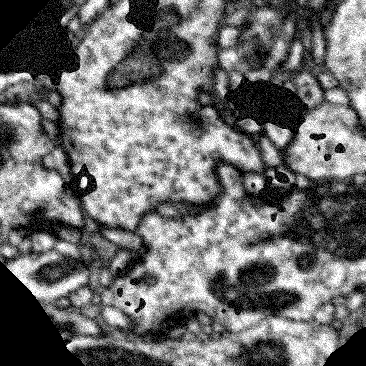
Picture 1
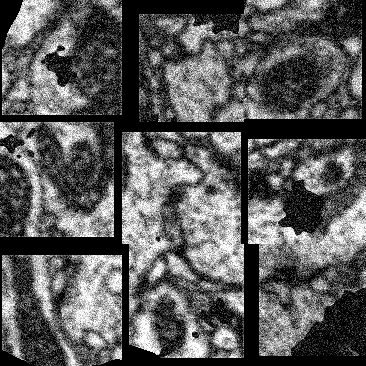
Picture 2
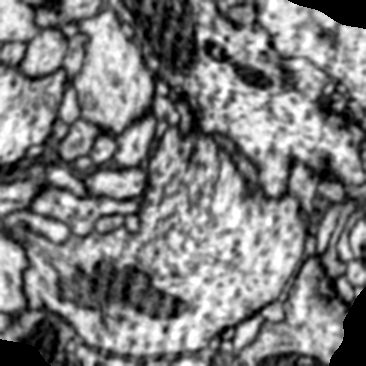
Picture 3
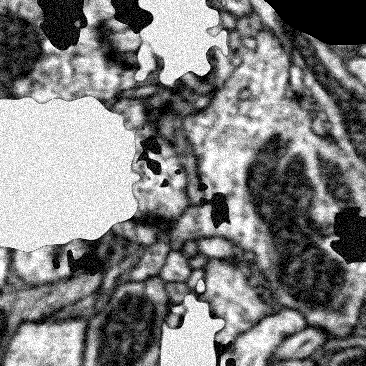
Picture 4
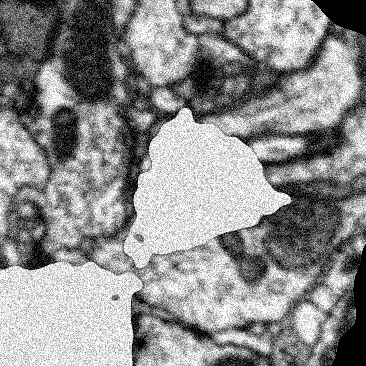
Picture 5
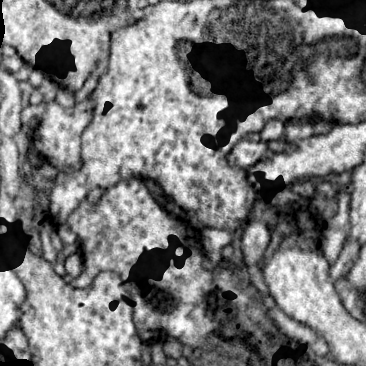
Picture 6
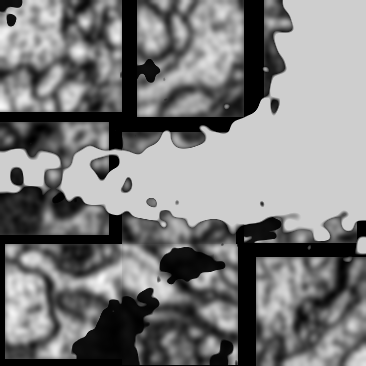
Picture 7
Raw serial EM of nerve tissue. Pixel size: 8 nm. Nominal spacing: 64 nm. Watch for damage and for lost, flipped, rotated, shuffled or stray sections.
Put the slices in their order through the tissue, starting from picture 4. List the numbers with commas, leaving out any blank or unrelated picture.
4, 2, 1, 3, 7, 5, 6

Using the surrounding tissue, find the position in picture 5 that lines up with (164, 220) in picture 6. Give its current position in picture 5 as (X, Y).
(121, 170)

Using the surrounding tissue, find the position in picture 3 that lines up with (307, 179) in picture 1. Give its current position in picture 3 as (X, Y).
(155, 85)

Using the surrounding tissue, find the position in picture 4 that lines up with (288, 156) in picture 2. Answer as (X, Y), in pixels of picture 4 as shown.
(131, 266)

